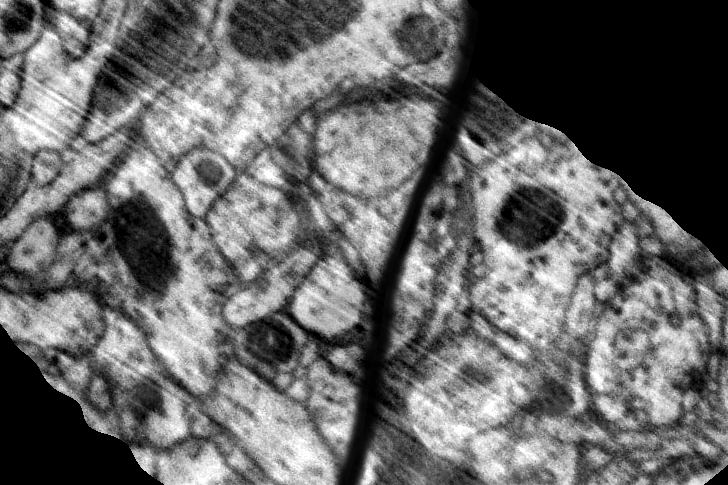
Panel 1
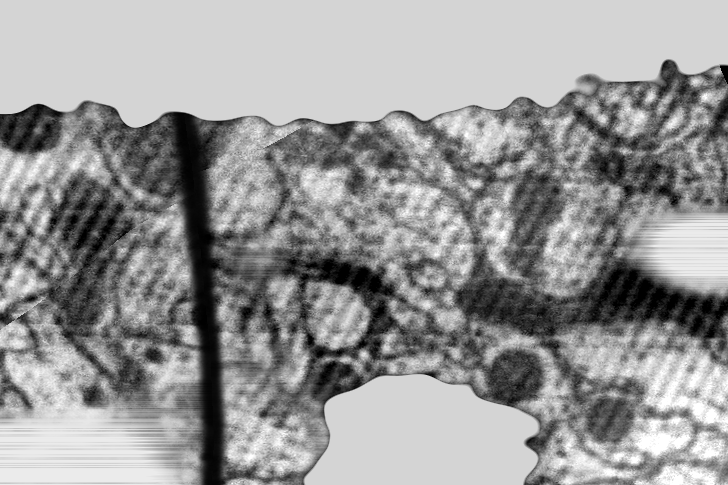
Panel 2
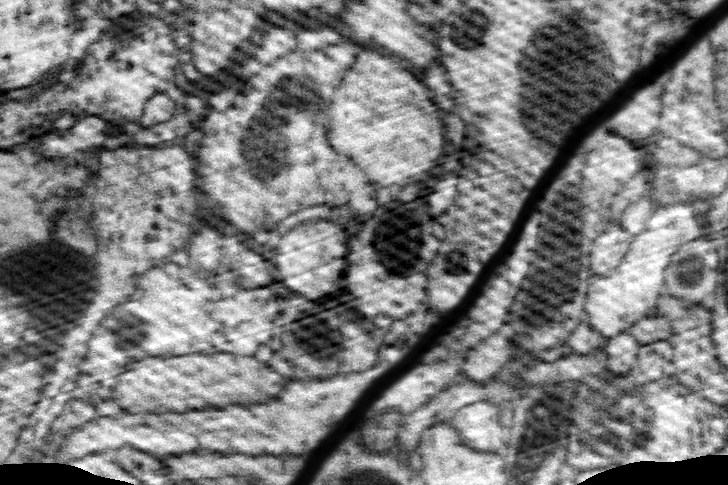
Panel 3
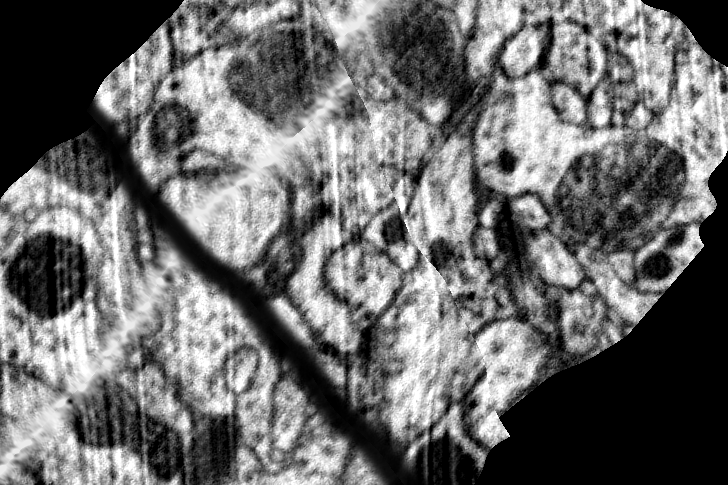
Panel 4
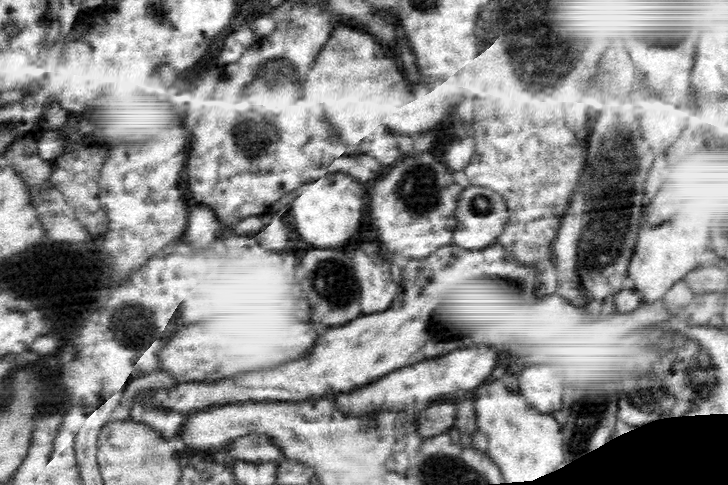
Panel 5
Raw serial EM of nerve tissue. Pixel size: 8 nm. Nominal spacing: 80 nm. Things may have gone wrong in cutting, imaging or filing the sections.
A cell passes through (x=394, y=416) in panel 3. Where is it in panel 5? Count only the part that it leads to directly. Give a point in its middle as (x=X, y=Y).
(x=441, y=417)

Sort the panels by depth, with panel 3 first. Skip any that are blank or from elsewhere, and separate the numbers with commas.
3, 5, 1, 2, 4

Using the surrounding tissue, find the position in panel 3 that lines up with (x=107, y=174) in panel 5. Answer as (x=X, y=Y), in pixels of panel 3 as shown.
(x=108, y=175)

